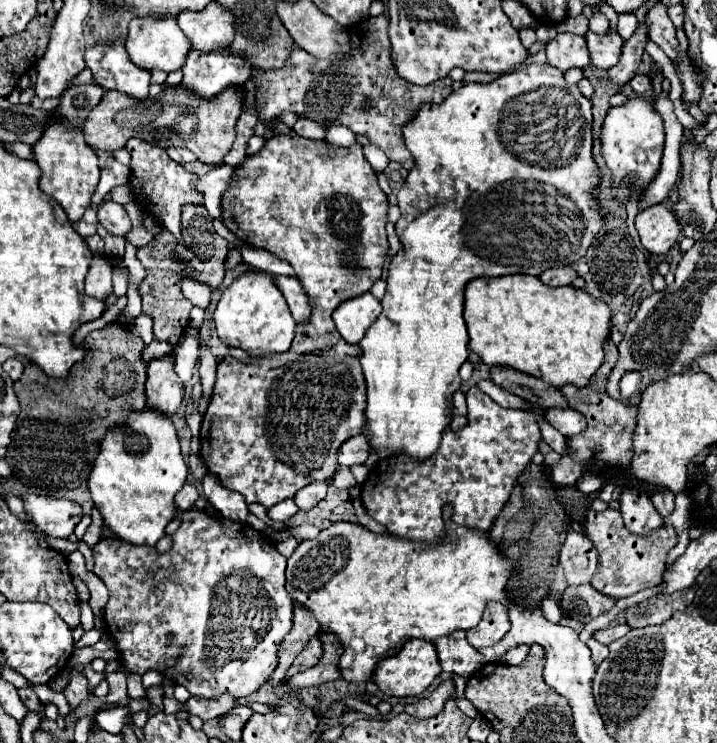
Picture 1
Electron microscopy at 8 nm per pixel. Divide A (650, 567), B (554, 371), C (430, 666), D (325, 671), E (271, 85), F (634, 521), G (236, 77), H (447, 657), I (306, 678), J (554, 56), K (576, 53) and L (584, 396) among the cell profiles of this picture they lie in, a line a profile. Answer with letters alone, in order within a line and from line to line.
A
B
C
D I
E
F
G
H
J K
L

